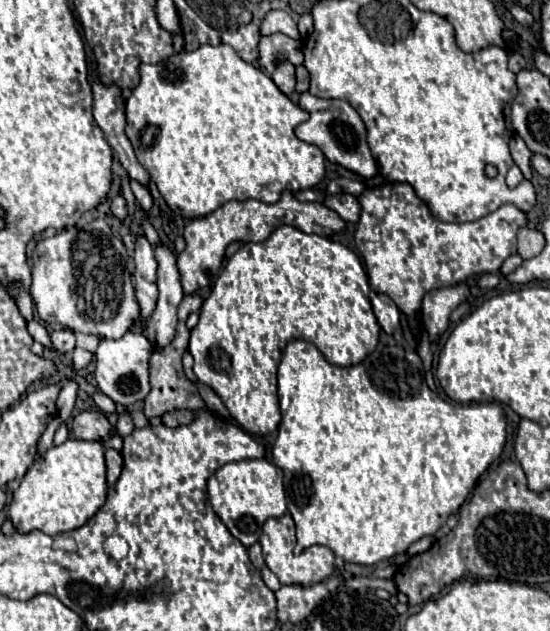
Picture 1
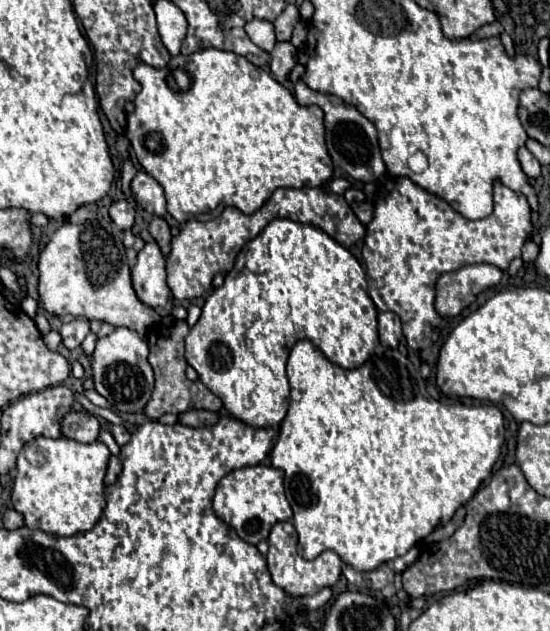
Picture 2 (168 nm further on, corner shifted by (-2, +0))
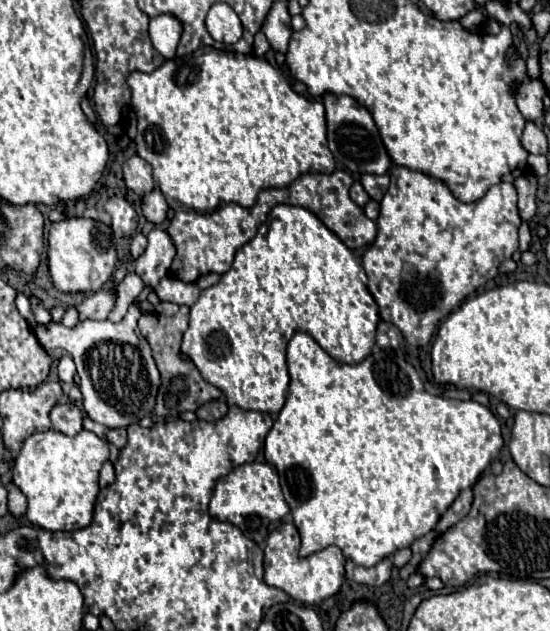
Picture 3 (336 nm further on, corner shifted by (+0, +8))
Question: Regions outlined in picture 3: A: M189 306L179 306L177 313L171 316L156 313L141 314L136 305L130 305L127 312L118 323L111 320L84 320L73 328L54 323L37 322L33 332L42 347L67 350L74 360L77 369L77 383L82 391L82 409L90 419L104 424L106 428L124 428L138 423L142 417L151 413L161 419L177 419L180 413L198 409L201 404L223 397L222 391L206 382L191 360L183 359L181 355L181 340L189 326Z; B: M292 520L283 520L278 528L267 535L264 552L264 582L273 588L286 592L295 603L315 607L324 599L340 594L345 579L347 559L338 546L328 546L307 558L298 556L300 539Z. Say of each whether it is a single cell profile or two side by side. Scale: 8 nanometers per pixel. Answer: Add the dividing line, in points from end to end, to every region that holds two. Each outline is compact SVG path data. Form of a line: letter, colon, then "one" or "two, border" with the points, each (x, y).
A: two, border (141, 314), (137, 319), (137, 325), (140, 333), (147, 341), (160, 377), (153, 412)
B: one

